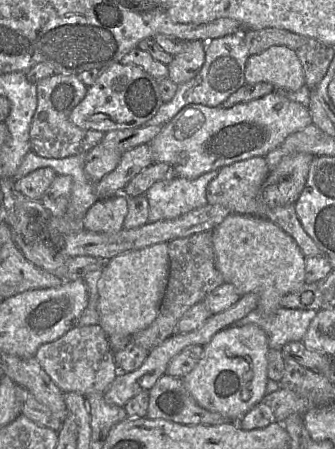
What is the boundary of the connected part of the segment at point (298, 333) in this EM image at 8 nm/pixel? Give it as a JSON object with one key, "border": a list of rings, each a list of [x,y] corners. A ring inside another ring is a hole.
{"border":[[[280,307],[268,315],[255,308],[233,325],[242,326],[254,323],[260,326],[268,336],[269,347],[280,350],[284,344],[290,341],[302,341],[316,314],[315,310]]]}

